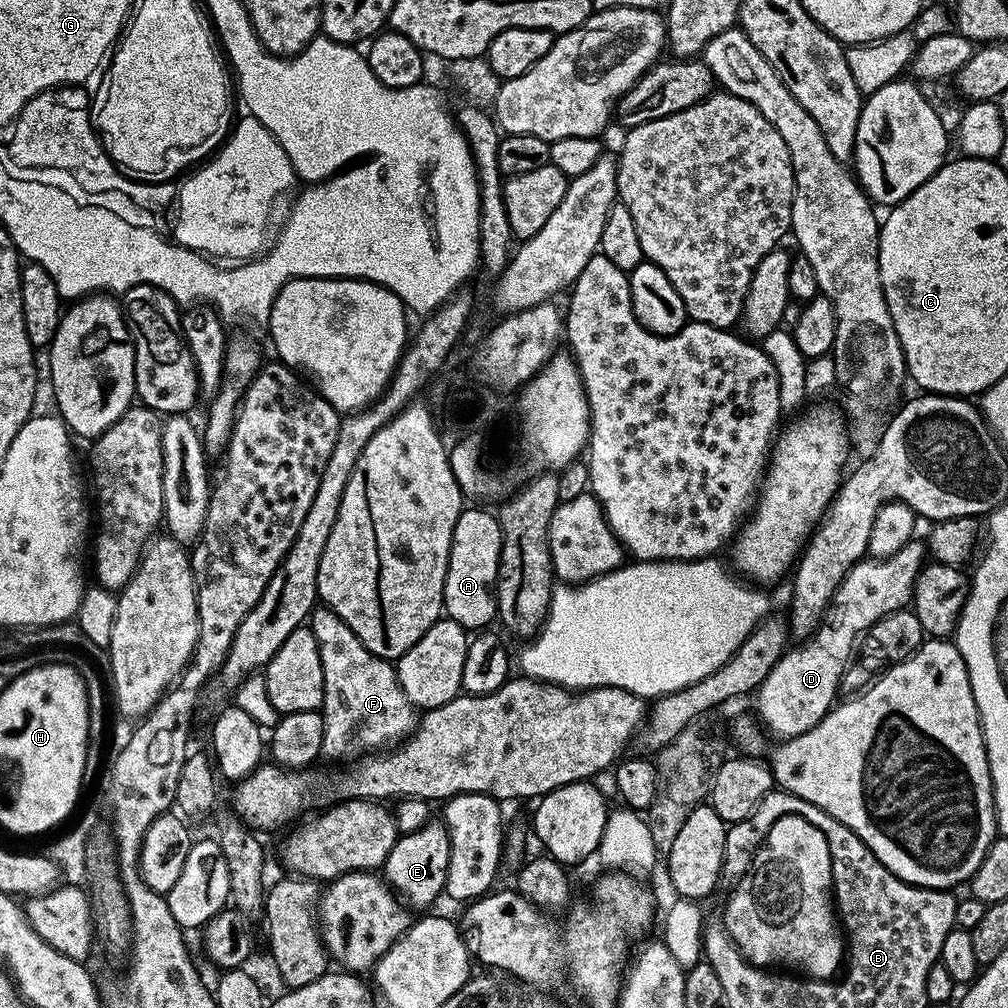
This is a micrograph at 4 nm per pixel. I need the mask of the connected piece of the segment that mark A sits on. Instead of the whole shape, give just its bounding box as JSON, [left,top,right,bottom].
[444,506,504,630]

